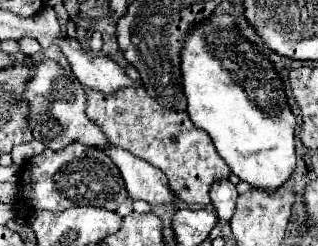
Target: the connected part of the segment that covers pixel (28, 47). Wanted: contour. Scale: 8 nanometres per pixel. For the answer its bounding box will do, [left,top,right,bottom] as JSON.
[20,37,42,55]

